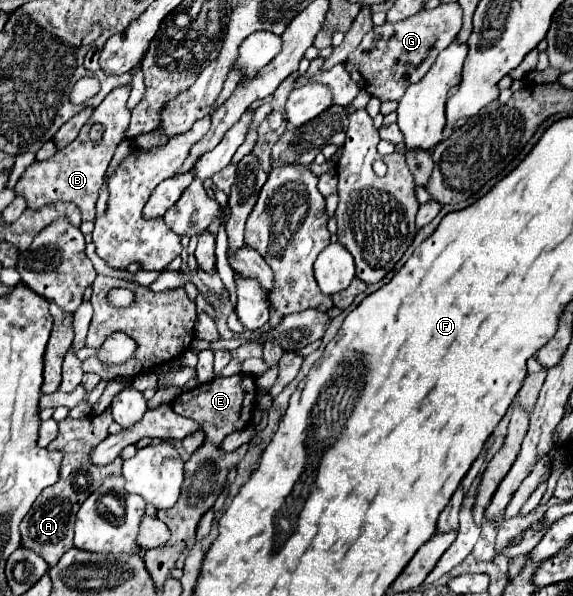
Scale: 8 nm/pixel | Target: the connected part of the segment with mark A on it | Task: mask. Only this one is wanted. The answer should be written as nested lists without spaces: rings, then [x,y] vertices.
[[[110,409],[104,411],[102,415],[88,415],[86,419],[66,417],[64,421],[60,421],[58,437],[48,445],[50,451],[60,451],[64,455],[60,467],[60,479],[52,487],[44,489],[40,497],[34,501],[30,513],[20,523],[20,533],[22,533],[22,545],[44,557],[44,561],[50,567],[58,563],[60,555],[64,555],[64,551],[72,547],[72,527],[76,511],[80,509],[80,501],[88,499],[88,495],[96,491],[108,475],[122,475],[122,461],[96,467],[88,459],[92,449],[108,437],[108,427],[112,421],[114,419],[110,415]]]

